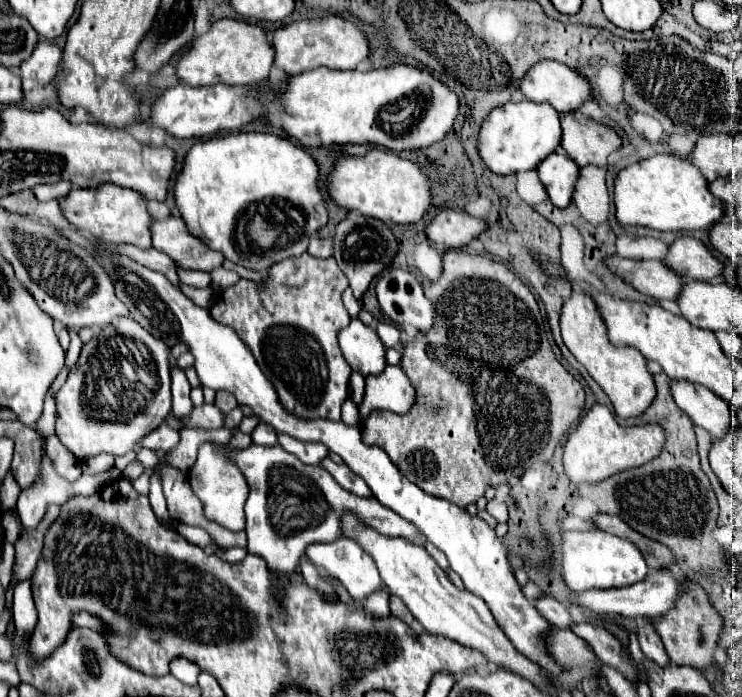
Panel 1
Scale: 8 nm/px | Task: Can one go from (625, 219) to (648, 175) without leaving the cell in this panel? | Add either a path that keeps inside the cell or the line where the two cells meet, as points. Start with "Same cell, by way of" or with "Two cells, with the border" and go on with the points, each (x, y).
Same cell, by way of (640, 197)

